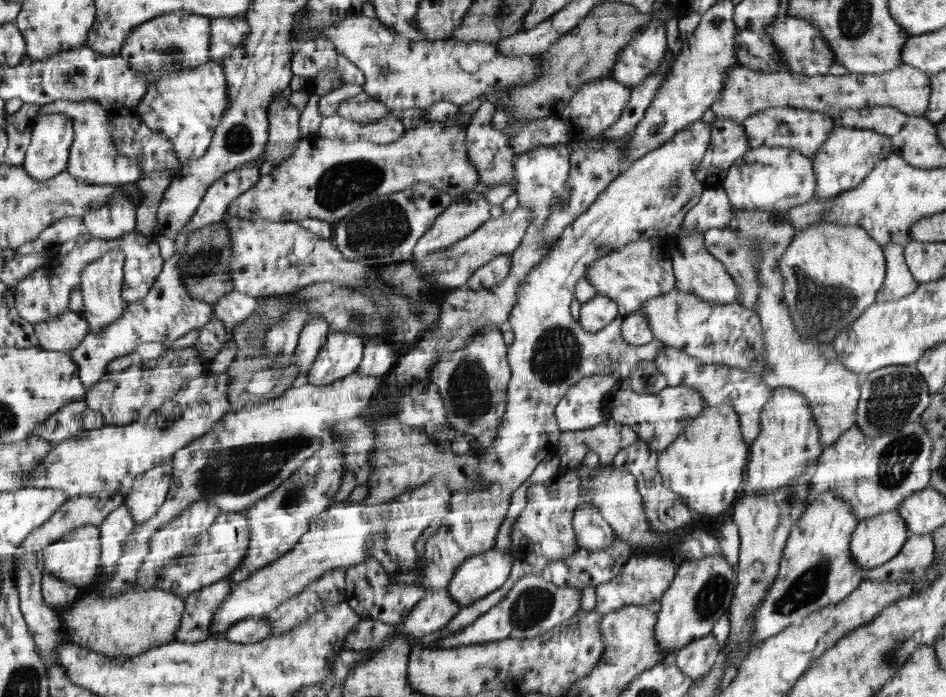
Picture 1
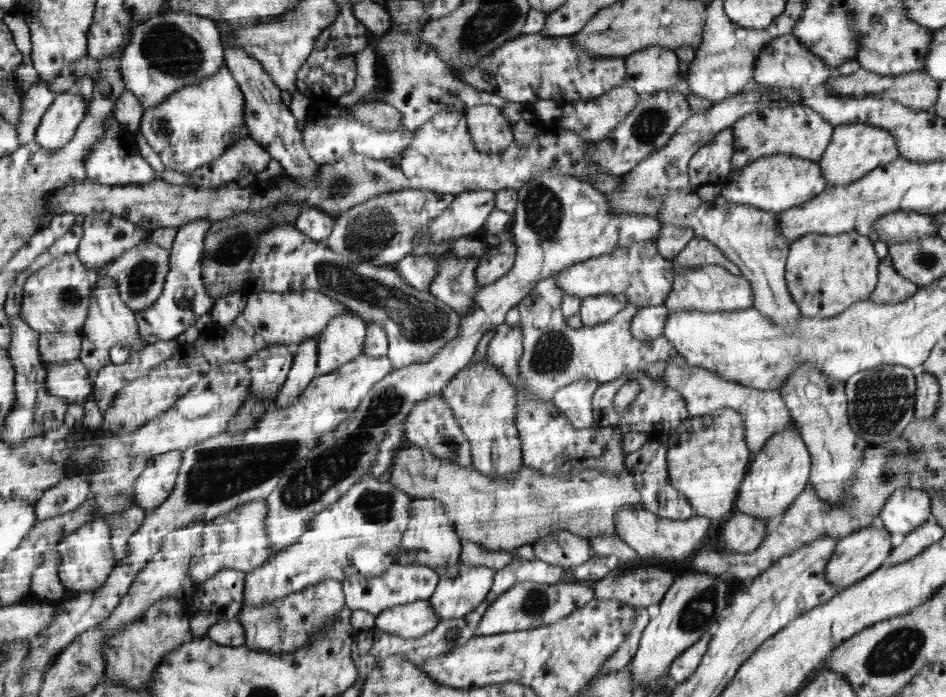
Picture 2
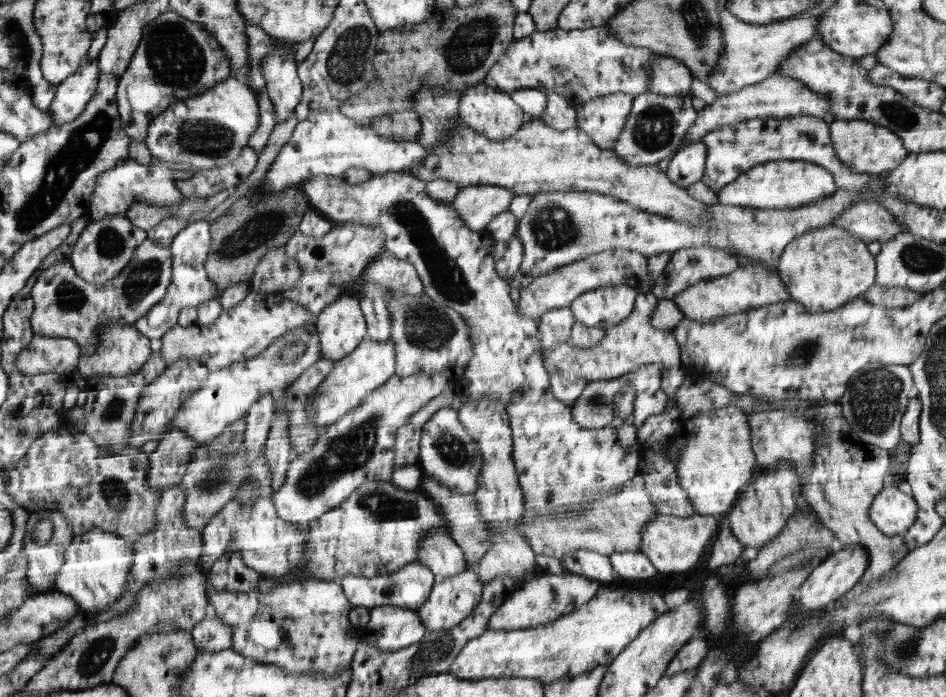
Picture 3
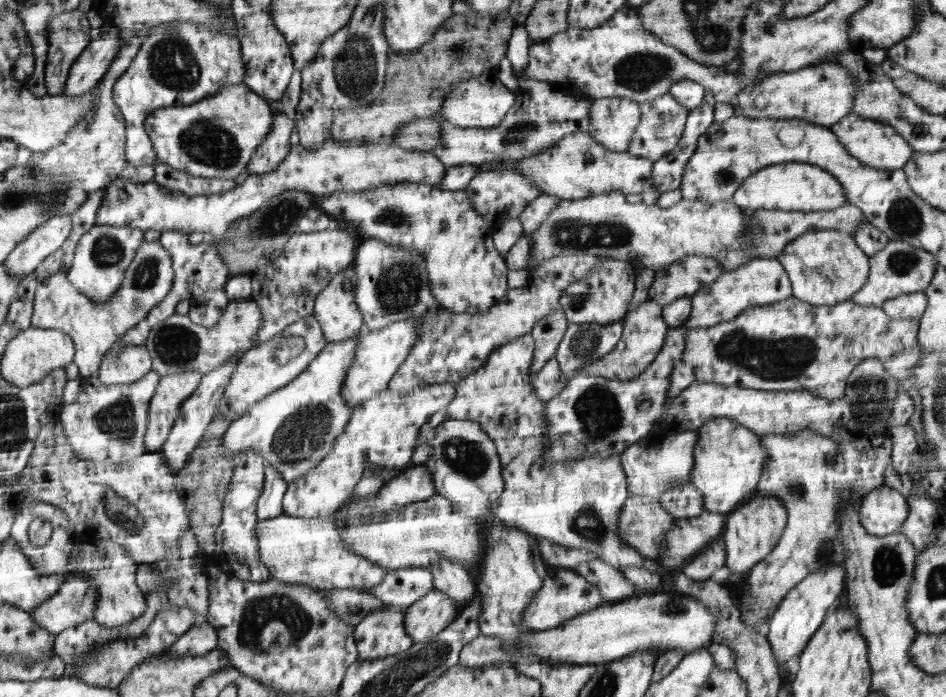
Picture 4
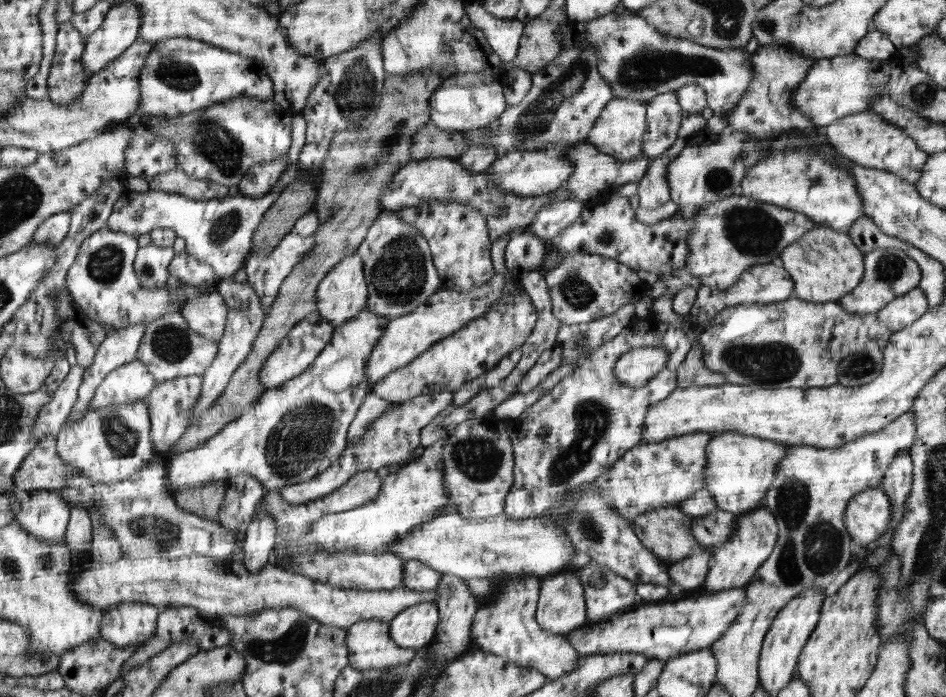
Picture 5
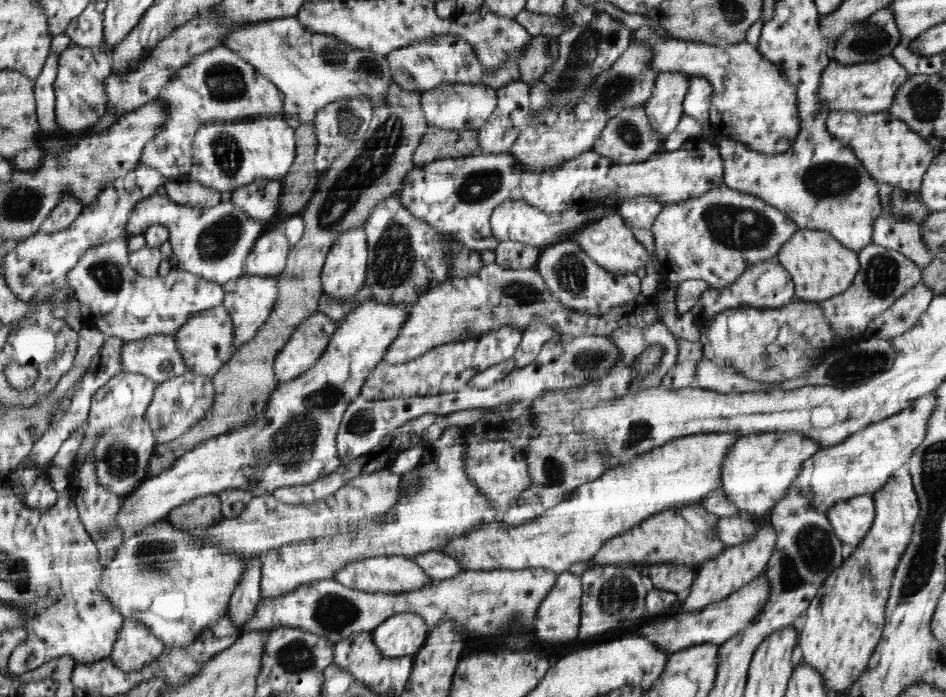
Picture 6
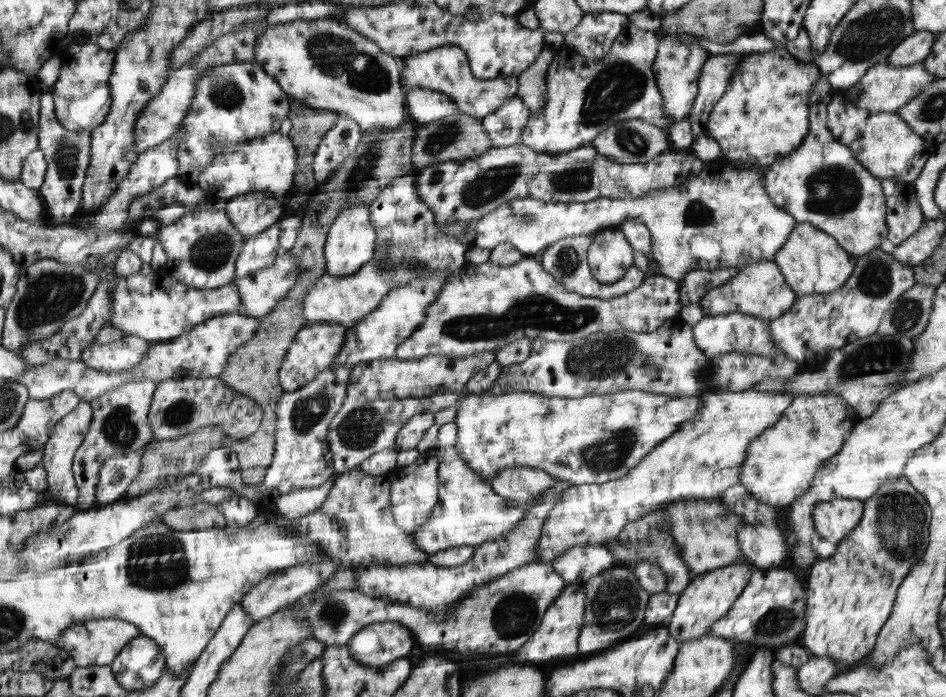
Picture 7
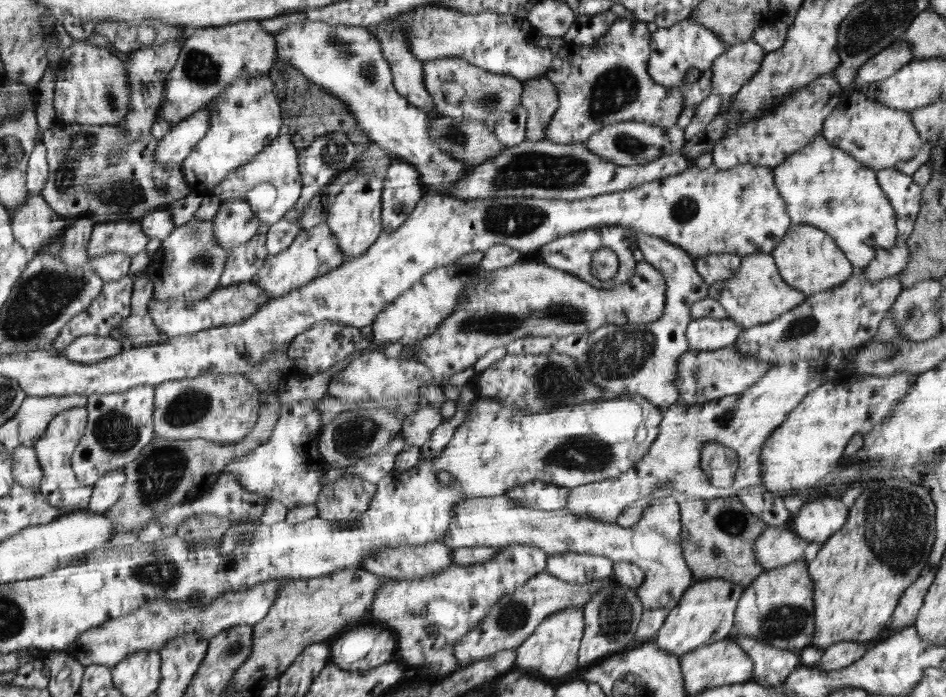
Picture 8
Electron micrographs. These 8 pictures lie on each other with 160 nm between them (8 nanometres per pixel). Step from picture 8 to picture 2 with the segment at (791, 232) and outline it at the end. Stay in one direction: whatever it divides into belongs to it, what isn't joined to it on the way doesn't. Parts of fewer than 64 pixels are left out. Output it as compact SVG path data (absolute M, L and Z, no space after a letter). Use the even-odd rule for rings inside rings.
M856 231L828 235L808 233L789 244L785 279L793 302L798 306L801 315L807 317L828 318L842 314L856 302L870 299L870 293L878 282L880 259L876 254L873 242L868 236Z

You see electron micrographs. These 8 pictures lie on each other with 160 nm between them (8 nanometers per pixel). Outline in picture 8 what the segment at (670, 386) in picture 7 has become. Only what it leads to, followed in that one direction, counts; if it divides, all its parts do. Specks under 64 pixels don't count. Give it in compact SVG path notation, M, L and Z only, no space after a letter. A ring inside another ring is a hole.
M636 232L635 242L649 263L668 280L668 300L665 313L651 323L606 325L586 334L570 337L525 336L506 346L510 354L541 355L556 351L575 358L578 368L594 385L603 388L603 398L621 394L640 394L654 403L662 413L677 402L679 390L675 386L677 362L689 348L686 329L691 321L690 307L705 299L709 284L697 273L695 260L679 246L666 239Z

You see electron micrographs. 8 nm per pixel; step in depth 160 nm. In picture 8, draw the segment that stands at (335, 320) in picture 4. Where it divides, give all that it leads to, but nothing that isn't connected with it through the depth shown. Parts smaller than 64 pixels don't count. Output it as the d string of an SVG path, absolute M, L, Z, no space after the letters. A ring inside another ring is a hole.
M364 174L356 176L334 197L327 212L327 224L335 234L341 251L347 258L355 259L361 257L374 244L374 241L382 233L383 228L383 184L385 176L376 174Z

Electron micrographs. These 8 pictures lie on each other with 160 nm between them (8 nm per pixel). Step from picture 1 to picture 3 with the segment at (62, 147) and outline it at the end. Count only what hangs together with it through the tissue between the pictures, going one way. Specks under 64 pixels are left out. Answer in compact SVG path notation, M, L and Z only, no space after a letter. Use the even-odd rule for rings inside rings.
M85 61L73 75L56 86L56 97L50 106L55 126L62 126L78 118L88 105L98 85L98 62Z

